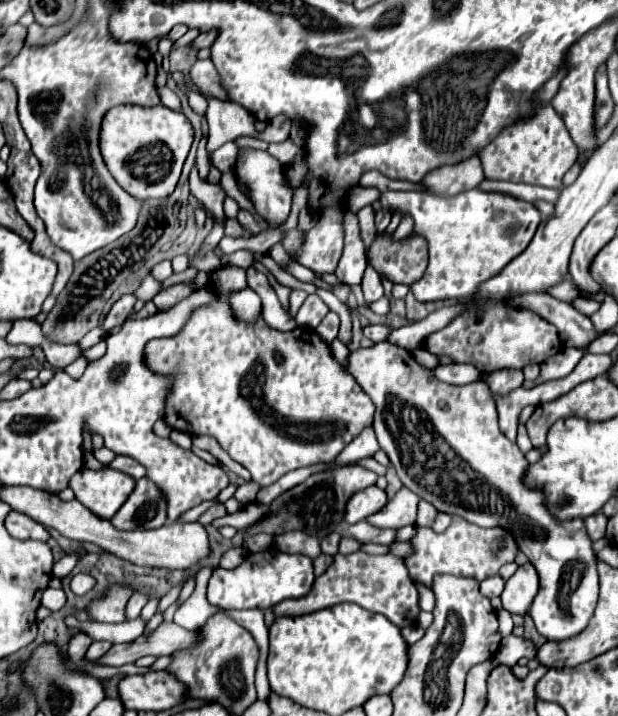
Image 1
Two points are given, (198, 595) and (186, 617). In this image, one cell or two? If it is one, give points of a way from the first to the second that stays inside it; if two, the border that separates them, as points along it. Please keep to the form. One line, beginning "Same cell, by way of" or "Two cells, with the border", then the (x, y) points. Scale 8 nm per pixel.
Same cell, by way of (197, 606)

